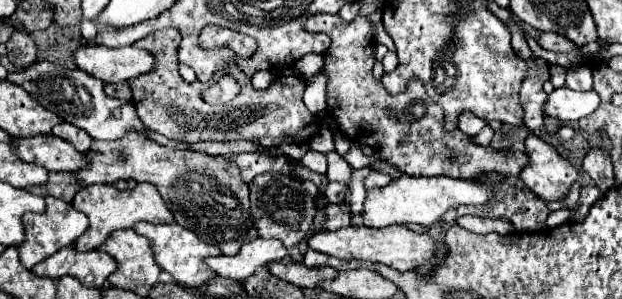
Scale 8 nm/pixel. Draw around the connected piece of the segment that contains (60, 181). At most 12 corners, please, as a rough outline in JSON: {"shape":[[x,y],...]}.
{"shape":[[49,173],[27,191],[71,203],[81,185],[71,173]]}

